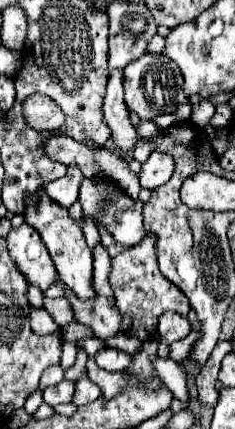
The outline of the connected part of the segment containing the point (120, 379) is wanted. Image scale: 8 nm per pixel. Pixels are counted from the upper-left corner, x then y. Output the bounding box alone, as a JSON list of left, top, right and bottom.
[87,355,129,399]

